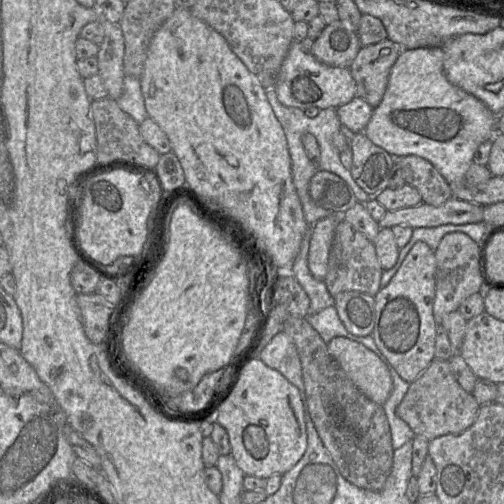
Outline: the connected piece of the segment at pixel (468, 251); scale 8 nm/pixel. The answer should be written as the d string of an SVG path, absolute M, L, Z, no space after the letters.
M451 232L443 236L434 251L436 271L433 315L437 324L447 313L458 310L467 297L483 291L478 271L478 247L479 245L467 234Z

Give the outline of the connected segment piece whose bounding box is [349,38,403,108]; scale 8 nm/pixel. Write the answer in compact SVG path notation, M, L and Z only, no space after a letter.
M389 38L362 46L349 67L356 82L357 96L366 100L373 108L383 99L391 69L402 49Z

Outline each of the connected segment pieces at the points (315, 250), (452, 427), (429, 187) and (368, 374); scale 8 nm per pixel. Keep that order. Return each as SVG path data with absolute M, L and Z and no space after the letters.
M331 214L318 220L312 226L308 252L308 267L317 280L324 281L327 274L328 257L335 229L341 220L341 215Z
M433 359L413 382L396 407L396 415L405 421L415 435L428 440L447 434L460 434L476 420L480 405L472 393L466 392L456 380L448 360Z
M416 155L394 158L403 171L406 184L418 190L422 202L440 206L453 197L450 184L428 160Z
M337 336L327 343L336 360L355 386L370 400L383 405L393 389L387 366L363 344Z

